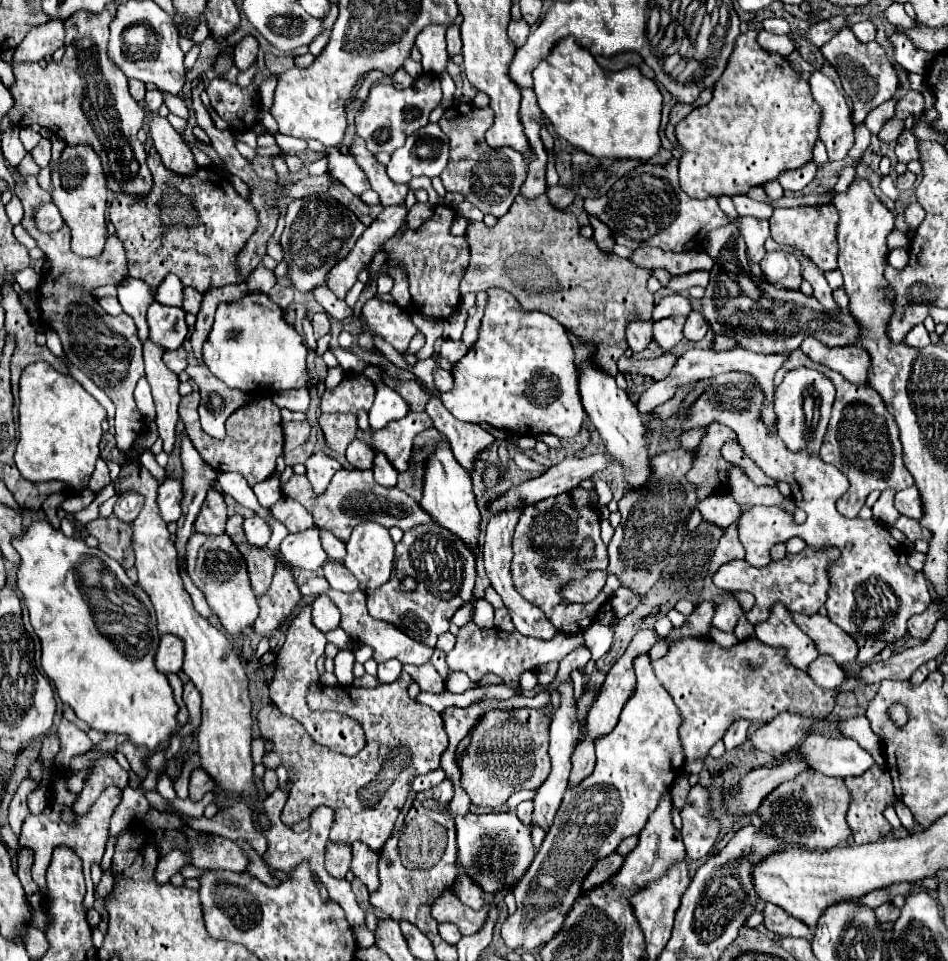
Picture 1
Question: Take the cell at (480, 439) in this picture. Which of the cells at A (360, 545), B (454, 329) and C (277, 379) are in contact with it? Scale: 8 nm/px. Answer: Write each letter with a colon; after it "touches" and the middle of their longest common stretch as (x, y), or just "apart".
A: apart
B: apart
C: apart

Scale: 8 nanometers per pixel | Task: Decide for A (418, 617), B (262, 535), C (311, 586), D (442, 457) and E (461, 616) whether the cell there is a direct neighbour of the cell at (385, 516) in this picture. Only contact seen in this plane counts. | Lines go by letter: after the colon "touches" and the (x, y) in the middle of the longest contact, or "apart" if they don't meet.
A: touches (417, 525)
B: apart
C: apart
D: touches (426, 510)
E: apart

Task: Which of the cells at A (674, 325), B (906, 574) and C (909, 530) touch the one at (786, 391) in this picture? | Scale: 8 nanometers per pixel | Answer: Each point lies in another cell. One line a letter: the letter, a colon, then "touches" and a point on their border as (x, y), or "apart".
A: apart
B: touches (792, 450)
C: apart

